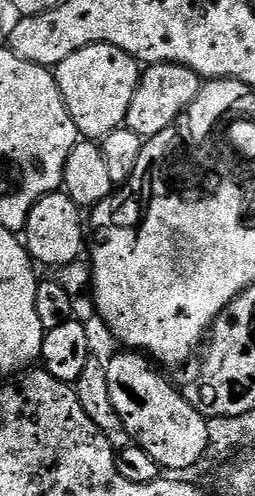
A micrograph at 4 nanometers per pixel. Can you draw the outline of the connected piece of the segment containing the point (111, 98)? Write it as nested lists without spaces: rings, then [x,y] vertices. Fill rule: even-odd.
[[[92,43],[88,47],[78,49],[70,57],[66,57],[66,61],[55,67],[54,74],[58,81],[58,89],[66,101],[66,109],[74,121],[77,132],[85,140],[103,141],[110,132],[125,126],[127,110],[130,109],[134,93],[139,88],[141,72],[141,64],[135,57],[109,43]]]

